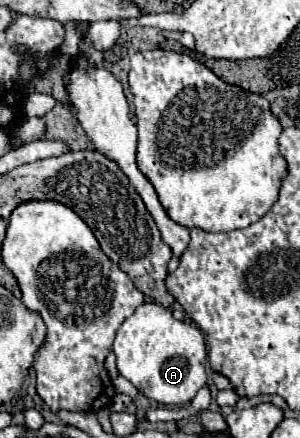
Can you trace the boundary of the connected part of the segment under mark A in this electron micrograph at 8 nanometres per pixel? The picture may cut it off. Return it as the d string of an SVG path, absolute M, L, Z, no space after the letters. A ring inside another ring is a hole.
M144 302L118 328L114 340L118 374L160 404L182 406L190 402L206 384L206 344L196 324L180 322L170 310L154 302Z

